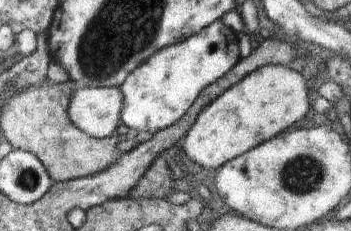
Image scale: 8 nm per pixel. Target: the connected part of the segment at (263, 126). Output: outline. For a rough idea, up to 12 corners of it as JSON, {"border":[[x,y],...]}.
{"border":[[249,73],[200,111],[183,149],[204,169],[280,135],[310,108],[304,76]]}

